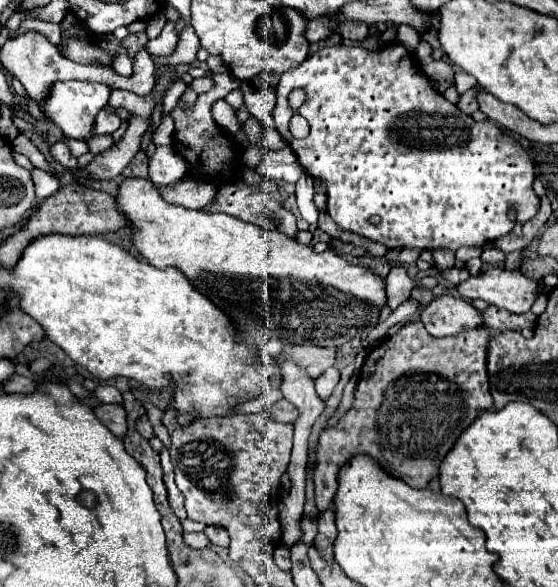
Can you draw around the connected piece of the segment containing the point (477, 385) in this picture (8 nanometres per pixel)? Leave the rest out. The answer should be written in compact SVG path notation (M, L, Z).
M412 321L366 357L352 409L336 427L326 429L318 441L314 485L320 511L332 507L336 471L356 453L368 453L388 475L406 481L414 489L424 489L438 475L438 465L458 435L480 409L492 407L486 371L490 335L488 327L476 327L462 331L462 335L438 339L428 335L420 321Z

